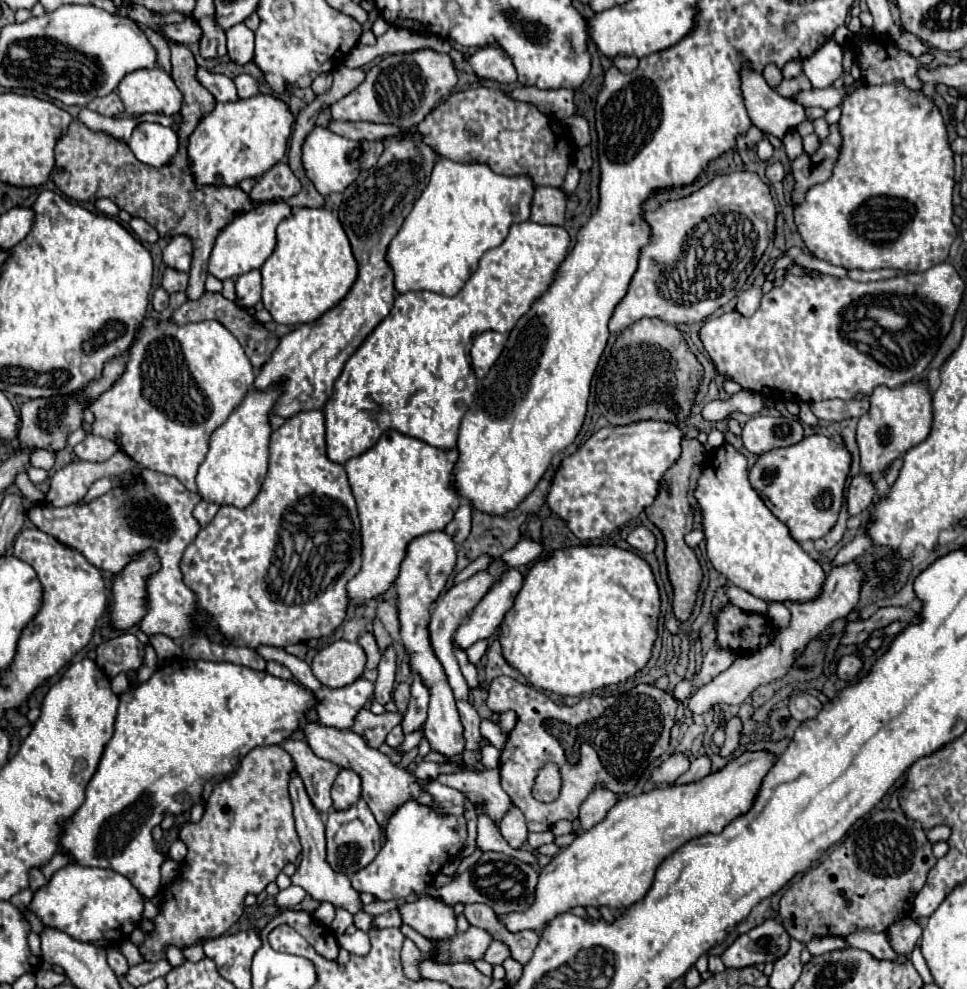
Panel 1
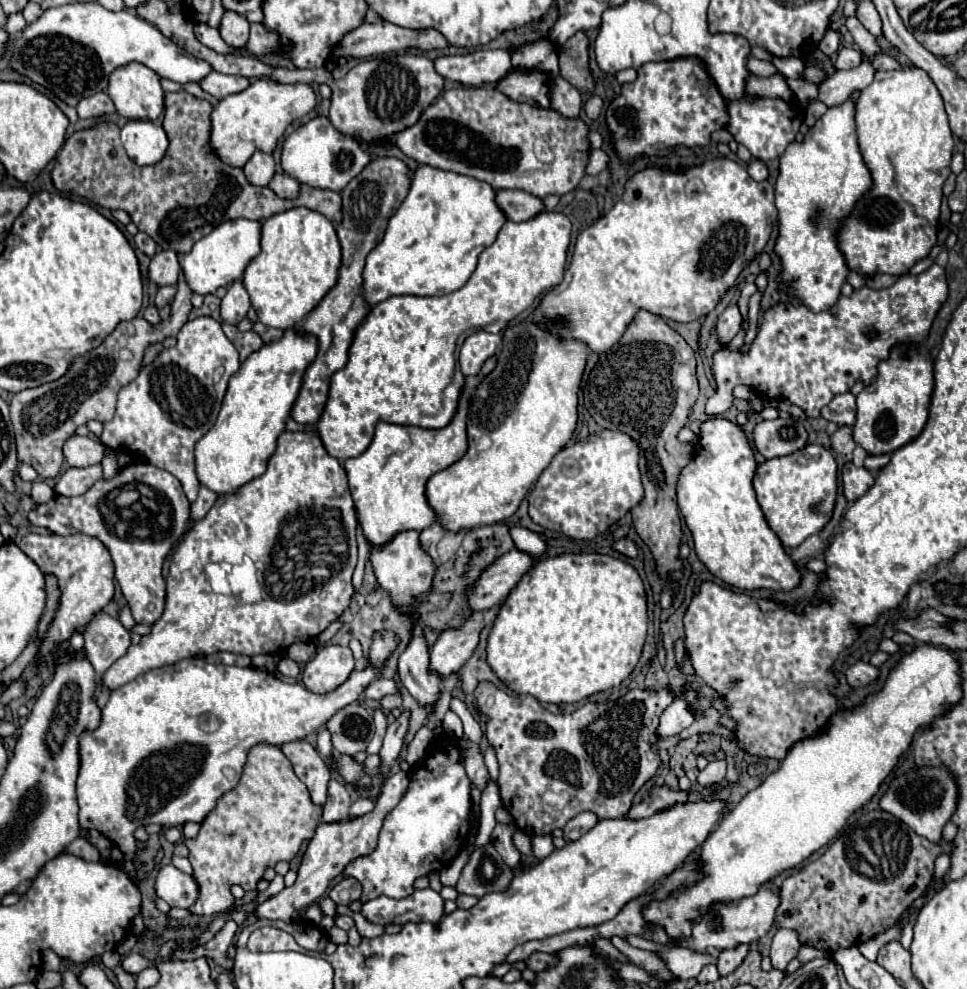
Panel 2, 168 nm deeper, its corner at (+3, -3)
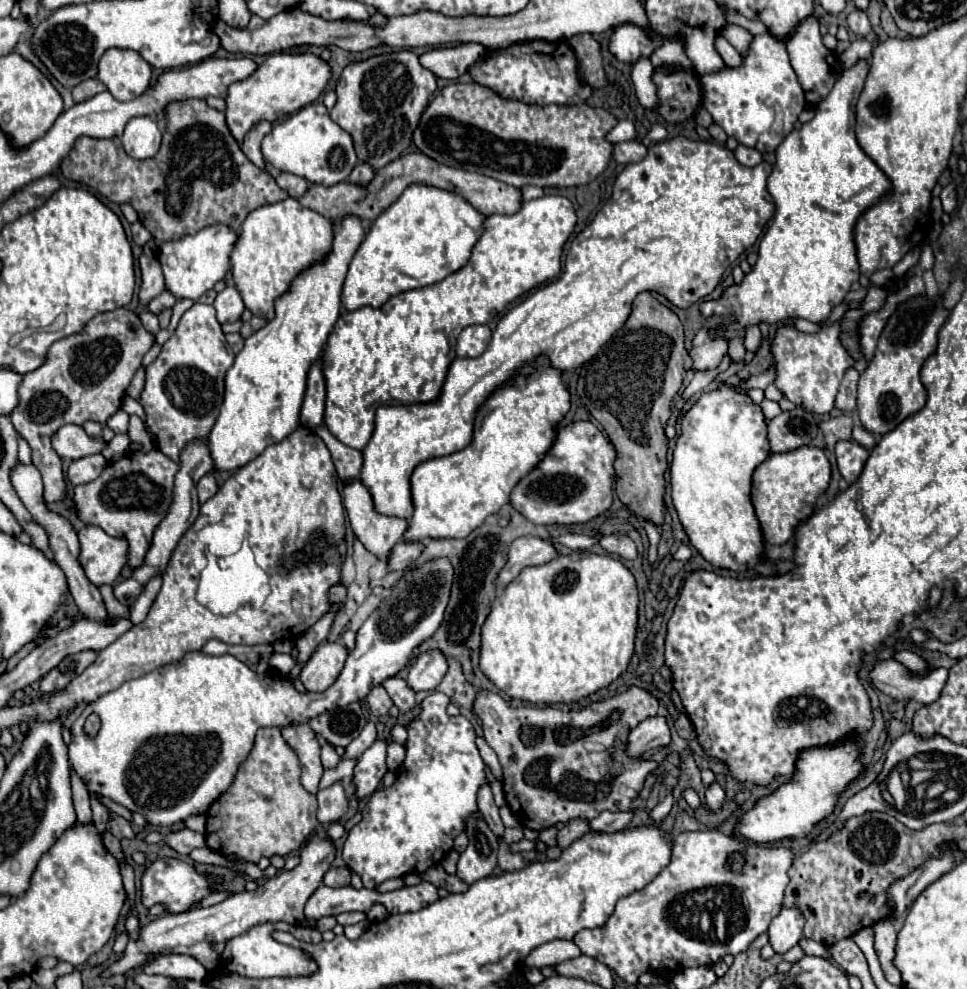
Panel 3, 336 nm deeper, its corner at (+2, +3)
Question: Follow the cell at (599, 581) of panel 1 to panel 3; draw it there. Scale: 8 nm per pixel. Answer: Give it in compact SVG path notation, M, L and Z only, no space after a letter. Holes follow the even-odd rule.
M579 552L525 568L491 606L481 628L481 672L507 696L533 704L579 702L581 698L607 688L627 668L637 630L637 586L633 574L621 560L607 554Z

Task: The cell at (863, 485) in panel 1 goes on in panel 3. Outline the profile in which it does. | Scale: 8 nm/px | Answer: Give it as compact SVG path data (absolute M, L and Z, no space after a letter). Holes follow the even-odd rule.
M841 440L835 446L835 456L837 456L837 466L841 476L847 480L847 484L855 482L863 470L863 462L867 460L869 450L863 448L861 444L853 440Z

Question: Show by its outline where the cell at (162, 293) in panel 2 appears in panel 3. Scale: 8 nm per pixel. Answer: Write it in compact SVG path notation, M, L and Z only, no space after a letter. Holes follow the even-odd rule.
M163 290L157 298L153 298L151 302L149 302L149 312L151 314L159 314L161 310L165 310L165 308L173 308L173 304L175 304L177 300L175 300L175 296L171 294L171 292L167 292L167 290Z

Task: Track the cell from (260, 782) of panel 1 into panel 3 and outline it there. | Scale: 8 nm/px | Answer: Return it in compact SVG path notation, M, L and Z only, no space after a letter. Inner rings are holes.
M275 726L259 728L255 746L247 760L239 766L229 790L211 804L207 812L207 844L221 854L259 862L261 856L287 856L303 846L309 834L317 828L317 798L303 790L299 782L301 766L293 748L283 740L281 730ZM215 818L225 818L227 828L221 824L213 828Z

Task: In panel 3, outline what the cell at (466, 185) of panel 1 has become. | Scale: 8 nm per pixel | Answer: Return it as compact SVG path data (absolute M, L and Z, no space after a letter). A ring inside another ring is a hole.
M409 186L369 228L355 252L343 284L341 304L345 310L363 306L381 308L391 296L413 288L441 282L471 256L485 216L459 194L447 194L433 186Z

